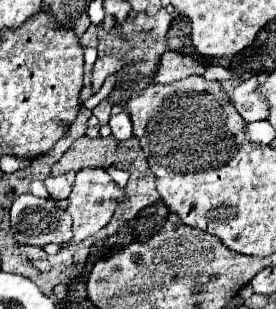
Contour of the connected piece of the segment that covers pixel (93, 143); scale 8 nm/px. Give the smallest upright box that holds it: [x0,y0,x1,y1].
[51,138,147,176]

